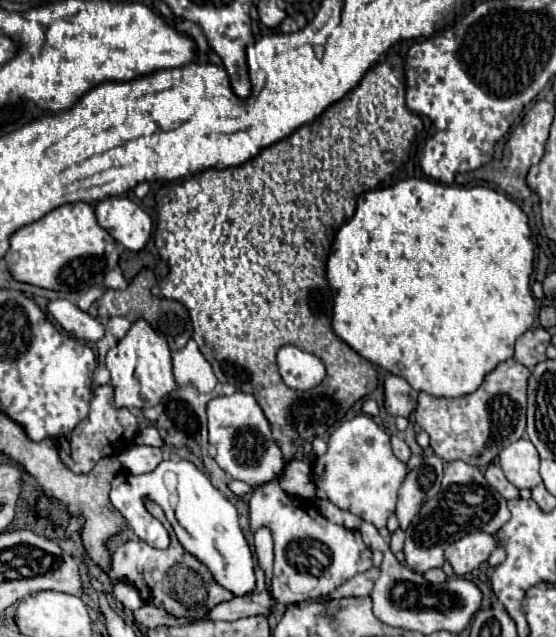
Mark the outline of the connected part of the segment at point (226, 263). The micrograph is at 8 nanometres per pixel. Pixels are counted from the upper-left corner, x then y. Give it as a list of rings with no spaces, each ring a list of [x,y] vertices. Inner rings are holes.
[[[382,61],[378,63],[372,71],[366,73],[366,79],[352,89],[346,97],[342,97],[338,103],[330,105],[318,119],[314,119],[312,123],[296,129],[290,137],[278,141],[276,145],[264,149],[258,157],[250,159],[248,163],[242,163],[240,167],[232,167],[232,169],[224,169],[224,171],[216,171],[216,169],[208,169],[204,173],[198,173],[186,181],[180,183],[168,183],[164,185],[158,193],[156,193],[156,207],[158,207],[158,221],[156,221],[156,231],[154,231],[154,243],[158,247],[160,257],[168,263],[170,273],[160,281],[160,293],[166,299],[174,299],[180,301],[192,319],[194,325],[194,341],[198,343],[202,355],[206,357],[206,361],[212,365],[214,375],[218,377],[220,383],[232,383],[232,385],[252,385],[252,387],[236,387],[244,393],[252,393],[256,397],[256,401],[260,403],[266,419],[270,421],[272,427],[278,427],[284,435],[288,435],[290,439],[314,439],[314,437],[324,437],[328,433],[330,427],[334,427],[340,419],[344,419],[346,411],[364,395],[372,393],[378,385],[376,379],[376,371],[372,367],[372,363],[368,363],[364,357],[360,357],[354,349],[350,349],[334,331],[332,331],[332,289],[328,287],[326,281],[326,259],[332,247],[332,239],[334,233],[340,229],[340,225],[344,221],[348,221],[354,211],[356,211],[356,199],[360,193],[368,191],[368,189],[376,189],[380,183],[388,181],[390,175],[396,171],[396,167],[400,163],[404,163],[408,159],[408,151],[412,141],[416,139],[416,133],[422,131],[422,119],[412,113],[406,107],[406,87],[404,87],[404,67],[402,63],[396,61],[396,65],[392,61]],[[282,345],[296,345],[316,357],[320,357],[326,365],[326,377],[320,385],[320,389],[324,391],[304,391],[304,393],[296,393],[292,389],[288,389],[278,375],[278,367],[276,367],[276,351]]]

